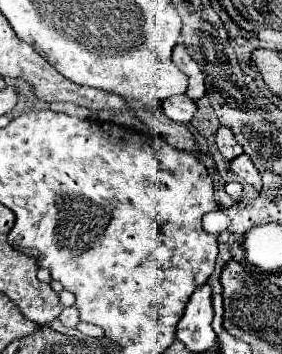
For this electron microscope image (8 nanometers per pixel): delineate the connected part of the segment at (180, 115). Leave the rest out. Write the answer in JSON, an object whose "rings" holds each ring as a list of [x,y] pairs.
{"rings":[[[179,94],[179,96],[171,96],[163,102],[163,110],[165,114],[179,124],[189,124],[193,114],[197,112],[197,104],[195,100],[191,100],[187,94]]]}

